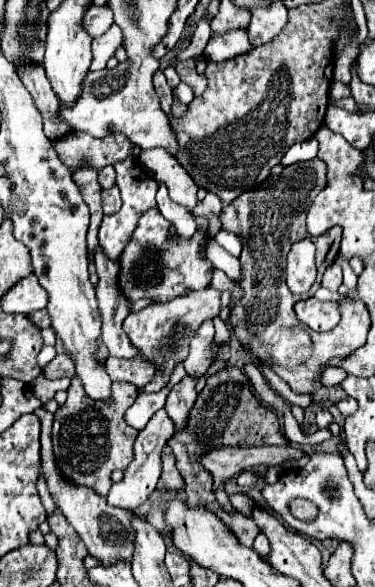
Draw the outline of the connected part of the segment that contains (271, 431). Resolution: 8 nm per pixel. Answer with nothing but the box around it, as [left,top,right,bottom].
[169,367,287,545]

